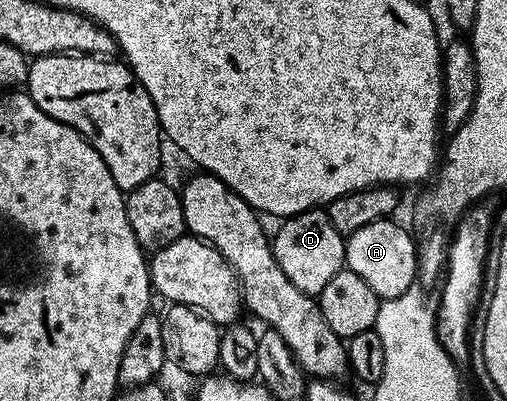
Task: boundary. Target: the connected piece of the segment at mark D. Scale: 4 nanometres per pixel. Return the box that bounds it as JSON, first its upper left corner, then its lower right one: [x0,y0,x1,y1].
[272,207,346,297]

